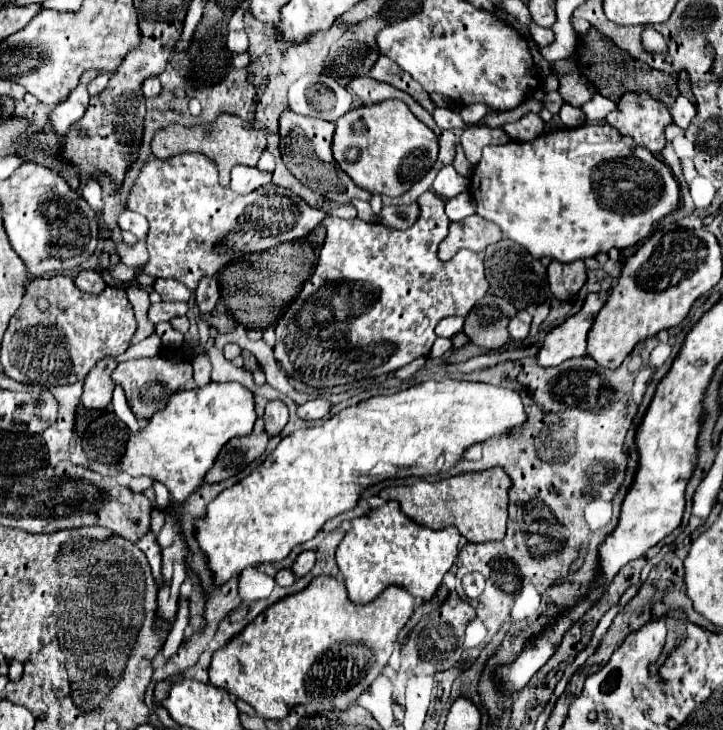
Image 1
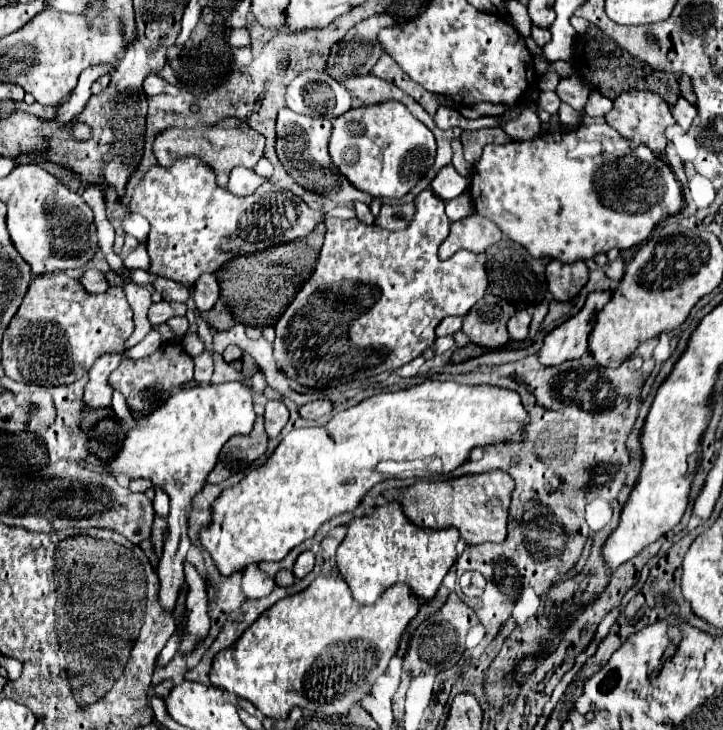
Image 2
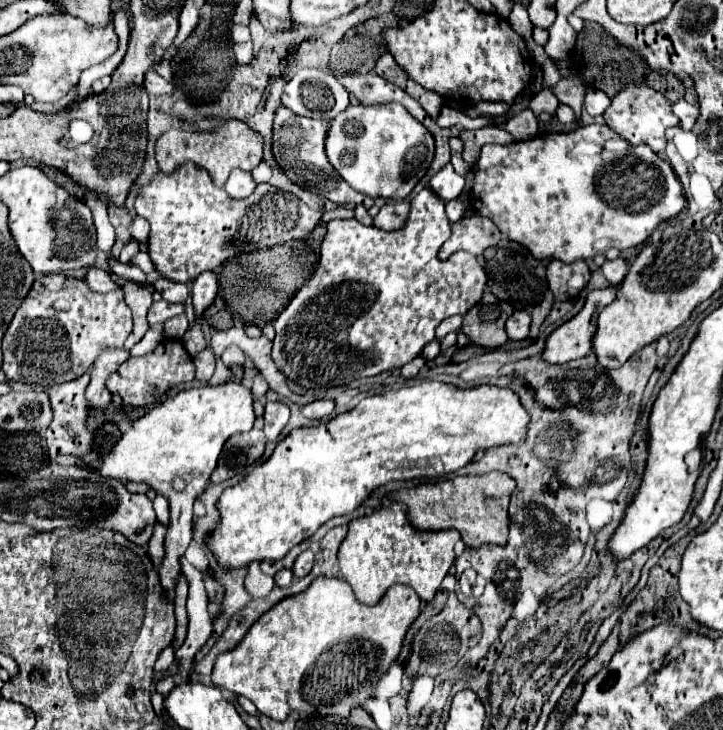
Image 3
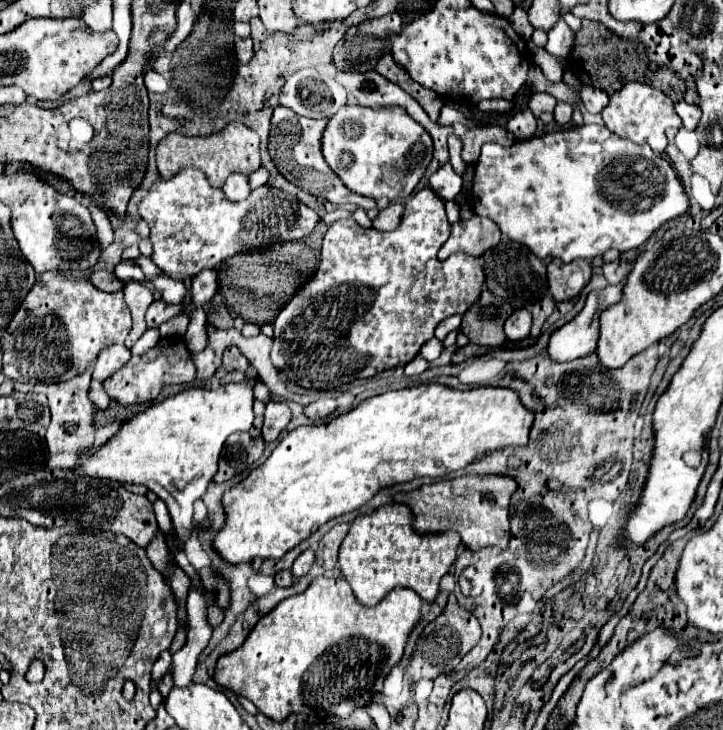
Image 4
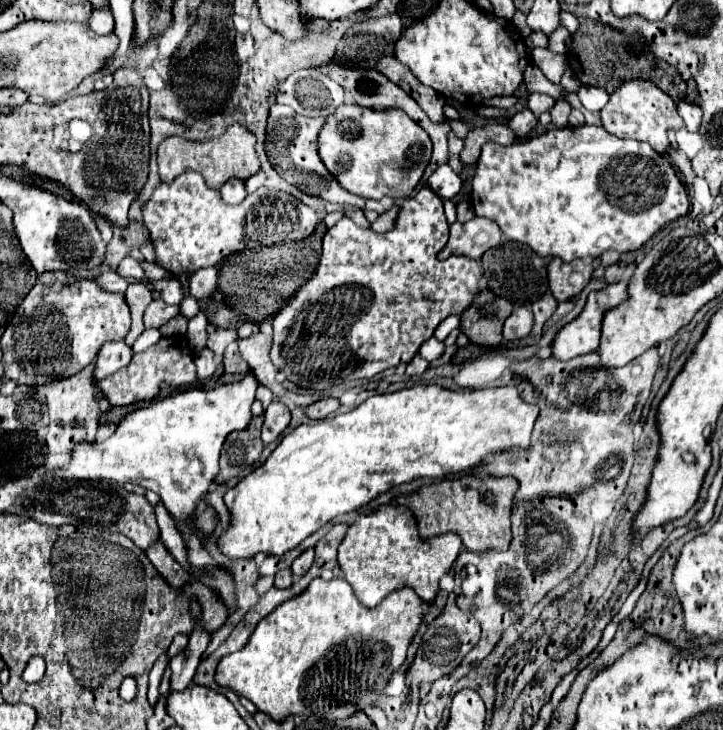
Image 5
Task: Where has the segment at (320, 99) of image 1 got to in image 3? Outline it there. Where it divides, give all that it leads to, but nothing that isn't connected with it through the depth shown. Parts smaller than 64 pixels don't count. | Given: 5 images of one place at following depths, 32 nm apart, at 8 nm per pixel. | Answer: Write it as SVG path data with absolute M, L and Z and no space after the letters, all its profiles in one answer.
M304 68L298 70L284 86L282 104L298 116L332 120L350 104L350 100L348 92L332 74Z

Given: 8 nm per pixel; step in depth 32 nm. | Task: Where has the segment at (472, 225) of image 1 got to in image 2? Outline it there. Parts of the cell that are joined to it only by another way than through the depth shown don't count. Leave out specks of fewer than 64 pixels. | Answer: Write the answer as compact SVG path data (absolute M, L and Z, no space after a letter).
M470 214L452 224L450 236L440 246L440 260L448 260L458 250L470 250L482 254L488 246L496 244L502 238L502 232L494 222L484 216Z

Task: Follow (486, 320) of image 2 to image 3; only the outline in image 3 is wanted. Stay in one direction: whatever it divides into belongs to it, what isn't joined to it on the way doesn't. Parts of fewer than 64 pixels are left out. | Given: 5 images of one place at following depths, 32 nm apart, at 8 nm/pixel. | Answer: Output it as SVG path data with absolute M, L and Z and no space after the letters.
M484 292L480 302L464 314L460 330L478 346L500 348L508 342L504 324L512 312L514 308L508 302L502 302L494 294Z

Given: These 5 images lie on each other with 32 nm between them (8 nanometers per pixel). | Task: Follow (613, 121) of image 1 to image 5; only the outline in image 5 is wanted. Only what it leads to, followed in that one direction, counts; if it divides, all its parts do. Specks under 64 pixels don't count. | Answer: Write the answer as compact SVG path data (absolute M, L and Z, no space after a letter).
M628 80L624 82L608 100L608 104L600 110L602 126L620 138L632 138L640 142L648 142L658 154L666 154L670 142L668 132L684 128L684 120L676 110L676 102L664 94L658 86L648 80Z

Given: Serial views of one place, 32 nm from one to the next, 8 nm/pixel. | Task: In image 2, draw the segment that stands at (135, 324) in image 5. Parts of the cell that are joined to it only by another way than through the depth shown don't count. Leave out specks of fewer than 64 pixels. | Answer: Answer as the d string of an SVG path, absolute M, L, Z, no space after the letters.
M126 282L124 292L126 292L126 300L132 308L134 326L136 326L132 336L126 340L126 350L128 350L128 348L136 346L152 330L147 317L152 298L150 298L150 290L144 286L138 286L136 282Z

